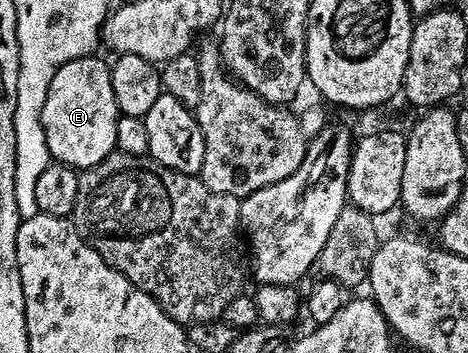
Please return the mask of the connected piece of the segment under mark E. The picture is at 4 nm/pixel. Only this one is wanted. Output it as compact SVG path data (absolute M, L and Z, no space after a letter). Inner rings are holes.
M97 54L80 56L71 62L61 64L55 70L55 78L51 78L51 86L47 90L47 102L41 104L43 132L47 146L54 161L68 164L74 170L84 170L103 162L116 149L115 126L118 111L115 102L115 90L111 90L110 65L104 64Z

